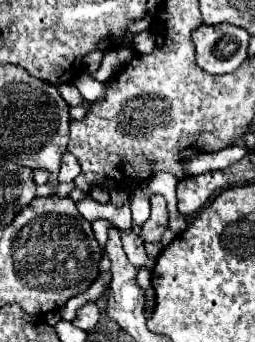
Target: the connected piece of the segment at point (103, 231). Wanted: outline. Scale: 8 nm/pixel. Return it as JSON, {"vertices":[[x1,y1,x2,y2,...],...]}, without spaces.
{"vertices":[[95,220,93,222,93,230,97,232,95,236,99,238,99,244,101,244,103,252,105,252,105,242,107,242,107,228,111,228,111,222,109,220]]}

